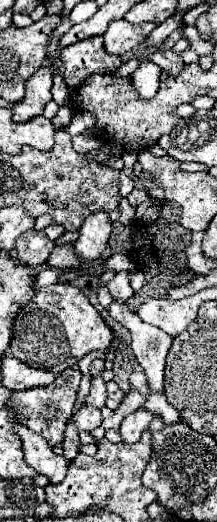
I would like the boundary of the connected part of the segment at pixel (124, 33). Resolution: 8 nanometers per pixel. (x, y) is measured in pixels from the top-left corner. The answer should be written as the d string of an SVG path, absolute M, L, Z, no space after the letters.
M115 20L109 24L107 32L103 34L105 38L105 48L109 54L119 54L123 56L125 52L133 50L139 42L143 42L147 38L147 34L155 28L157 24L129 24L127 20Z

